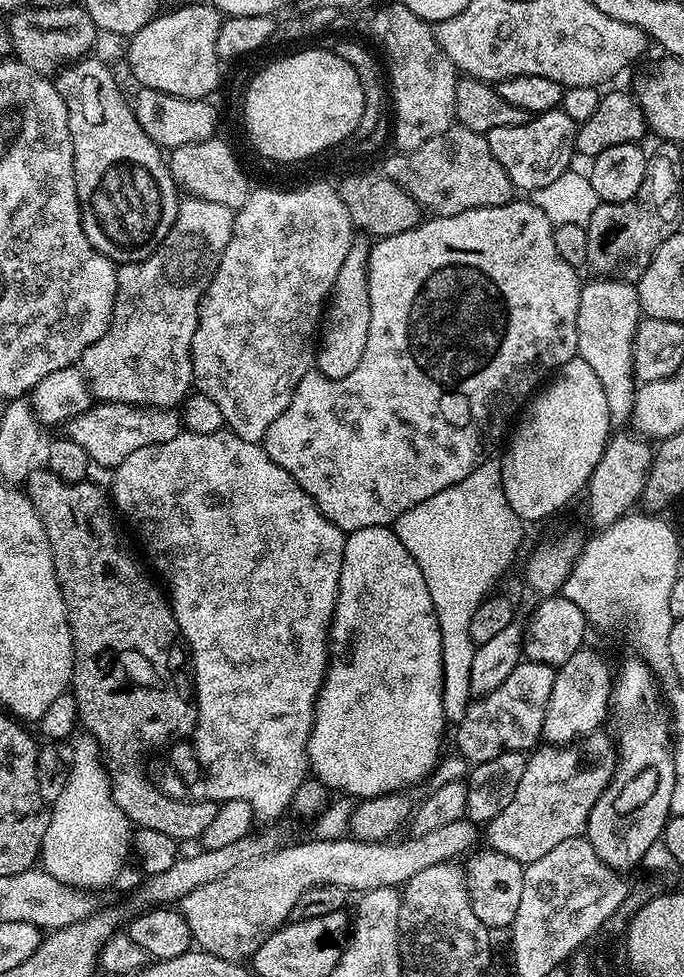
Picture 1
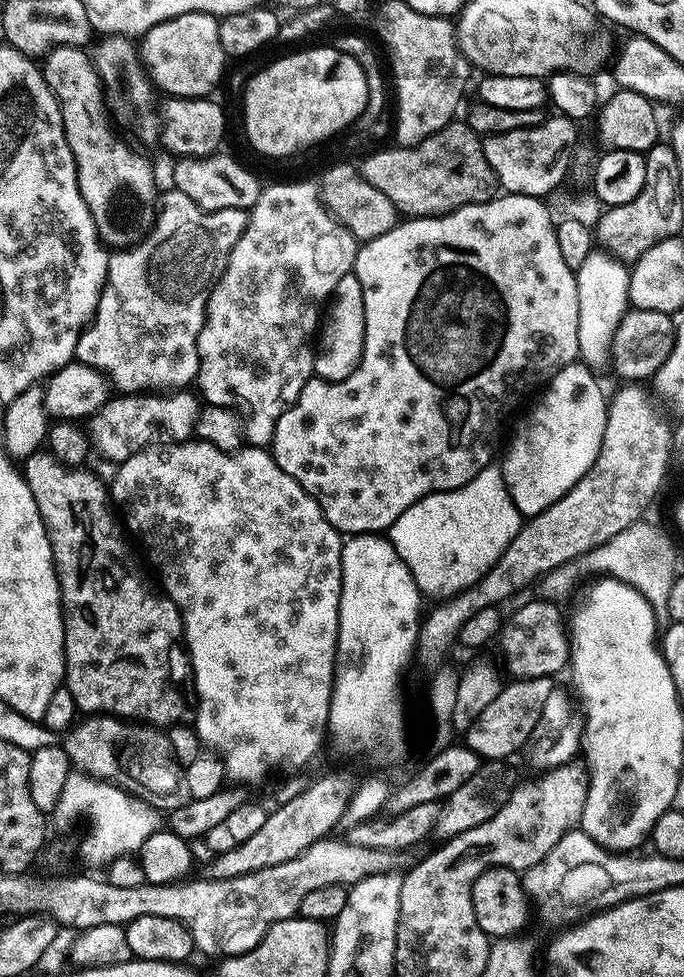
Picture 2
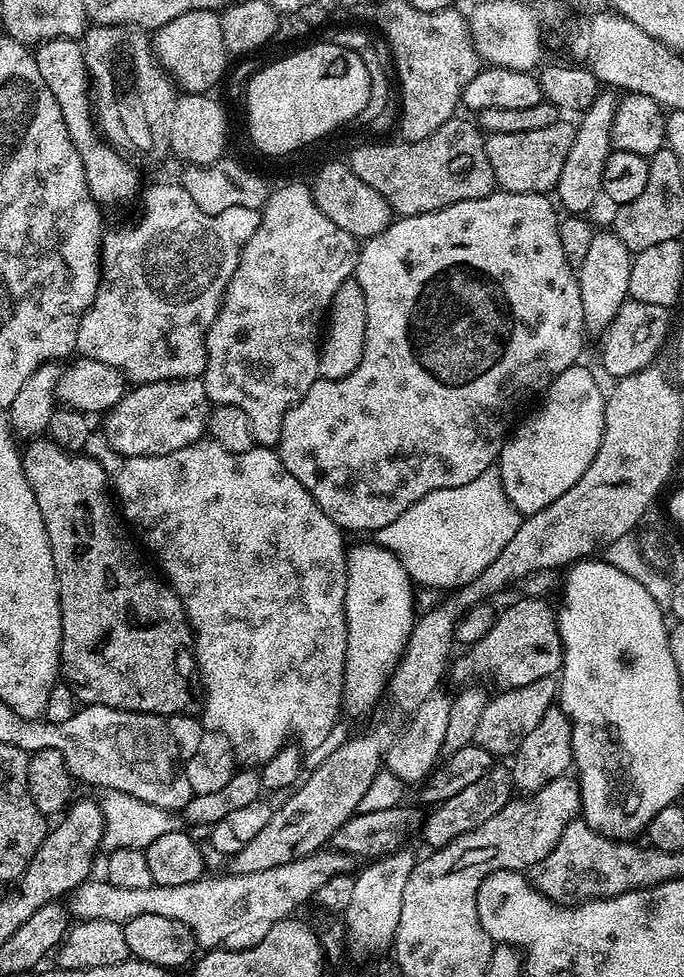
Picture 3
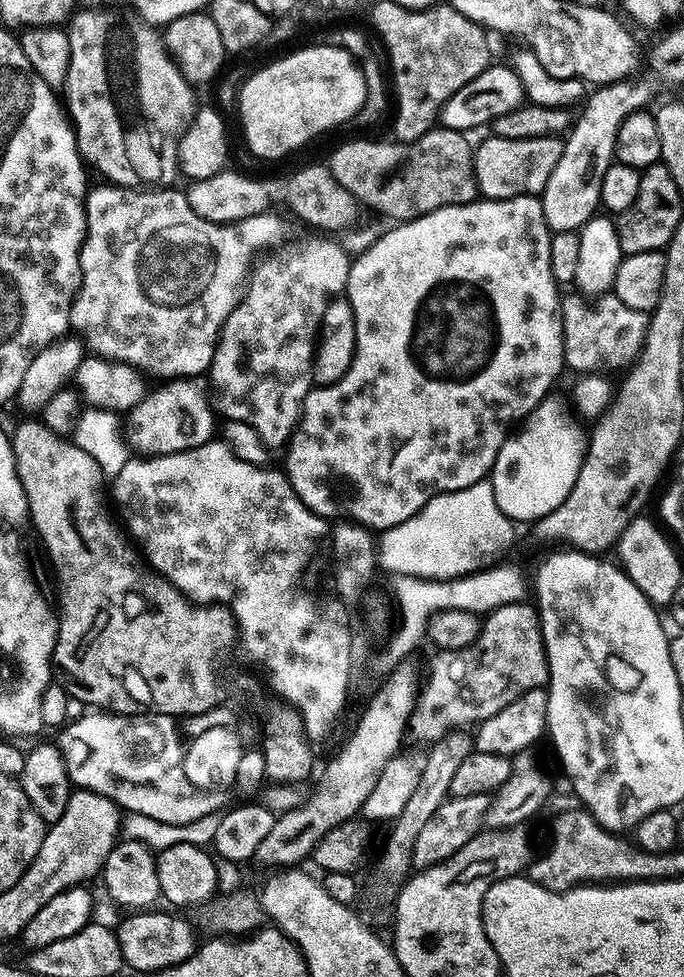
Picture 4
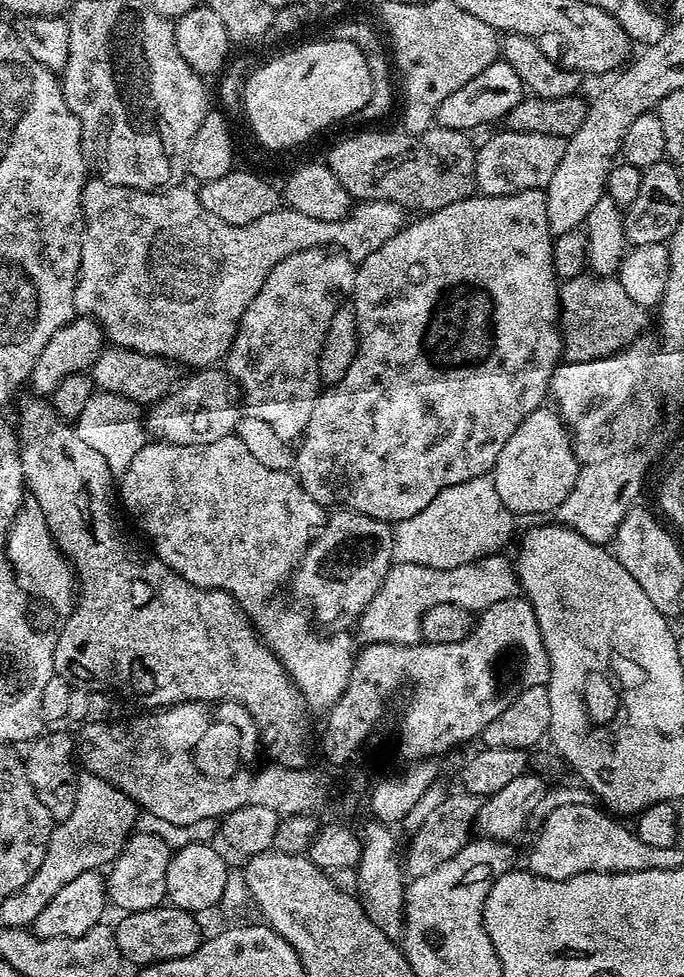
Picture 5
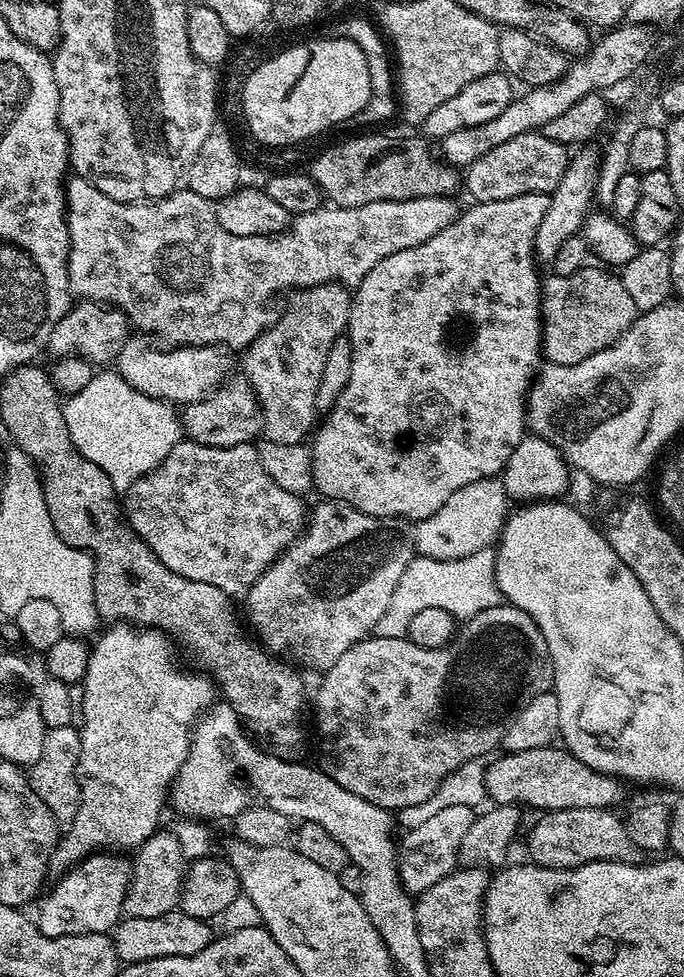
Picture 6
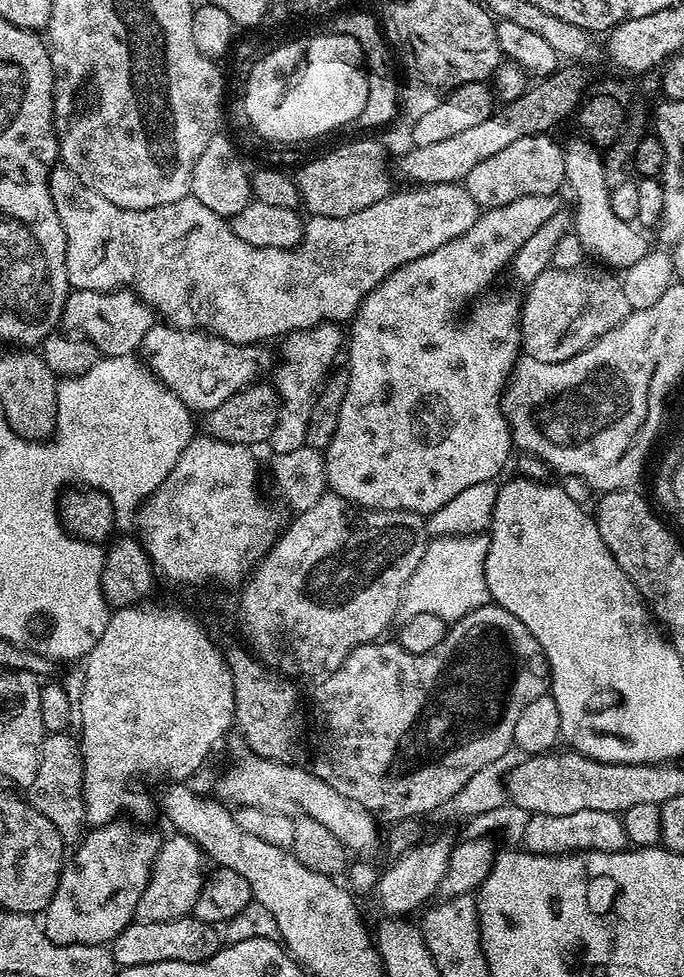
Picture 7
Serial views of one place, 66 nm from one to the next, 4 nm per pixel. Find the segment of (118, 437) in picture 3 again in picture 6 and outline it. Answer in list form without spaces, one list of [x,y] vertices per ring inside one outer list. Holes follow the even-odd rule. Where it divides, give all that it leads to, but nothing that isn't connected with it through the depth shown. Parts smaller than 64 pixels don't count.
[[[237,378],[236,381],[225,383],[223,386],[211,392],[205,400],[199,400],[193,404],[185,404],[182,408],[182,432],[185,437],[199,444],[206,446],[218,446],[219,448],[229,448],[239,444],[253,443],[262,432],[262,413],[260,404],[256,400],[254,390],[248,385],[247,380]]]

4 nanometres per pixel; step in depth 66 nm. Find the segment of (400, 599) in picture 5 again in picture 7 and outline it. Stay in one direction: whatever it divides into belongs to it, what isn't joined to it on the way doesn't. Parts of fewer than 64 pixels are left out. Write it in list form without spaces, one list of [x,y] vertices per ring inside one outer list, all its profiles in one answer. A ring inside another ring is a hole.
[[[481,533],[473,536],[433,537],[429,541],[426,554],[418,564],[418,569],[414,570],[406,584],[397,619],[403,622],[417,614],[435,614],[443,620],[455,622],[489,603],[491,596],[485,576],[489,542],[489,535]]]

